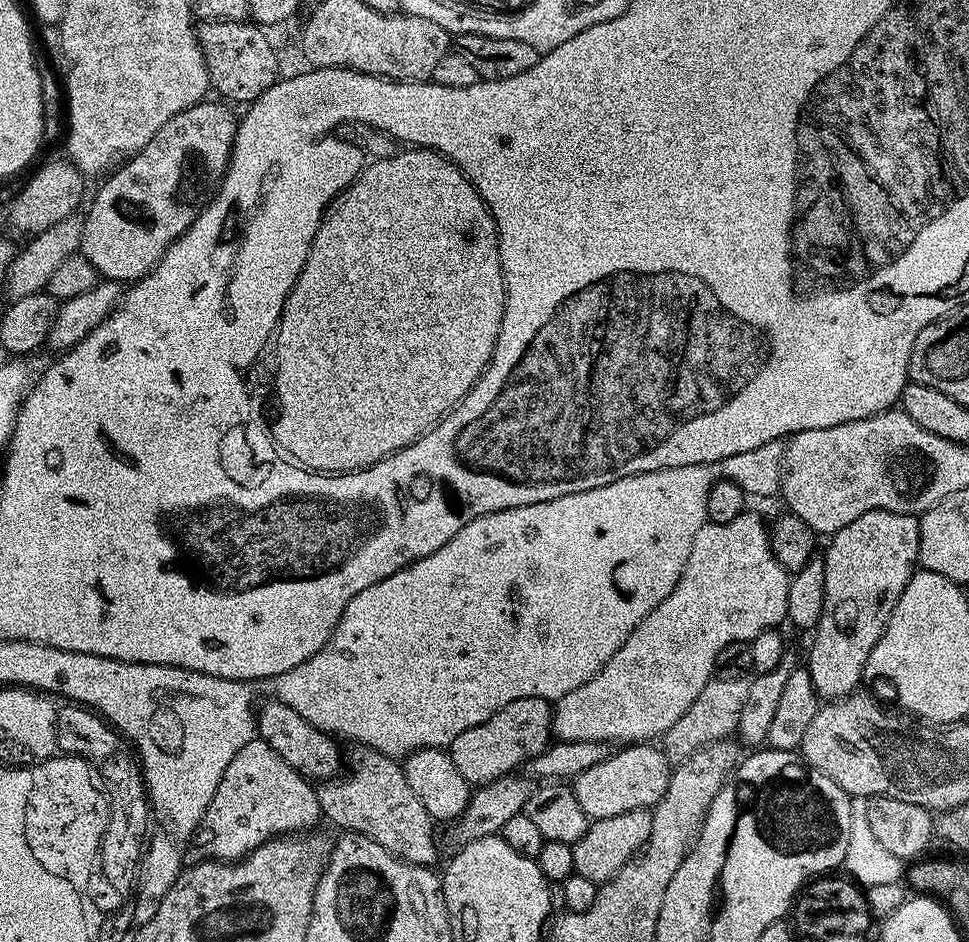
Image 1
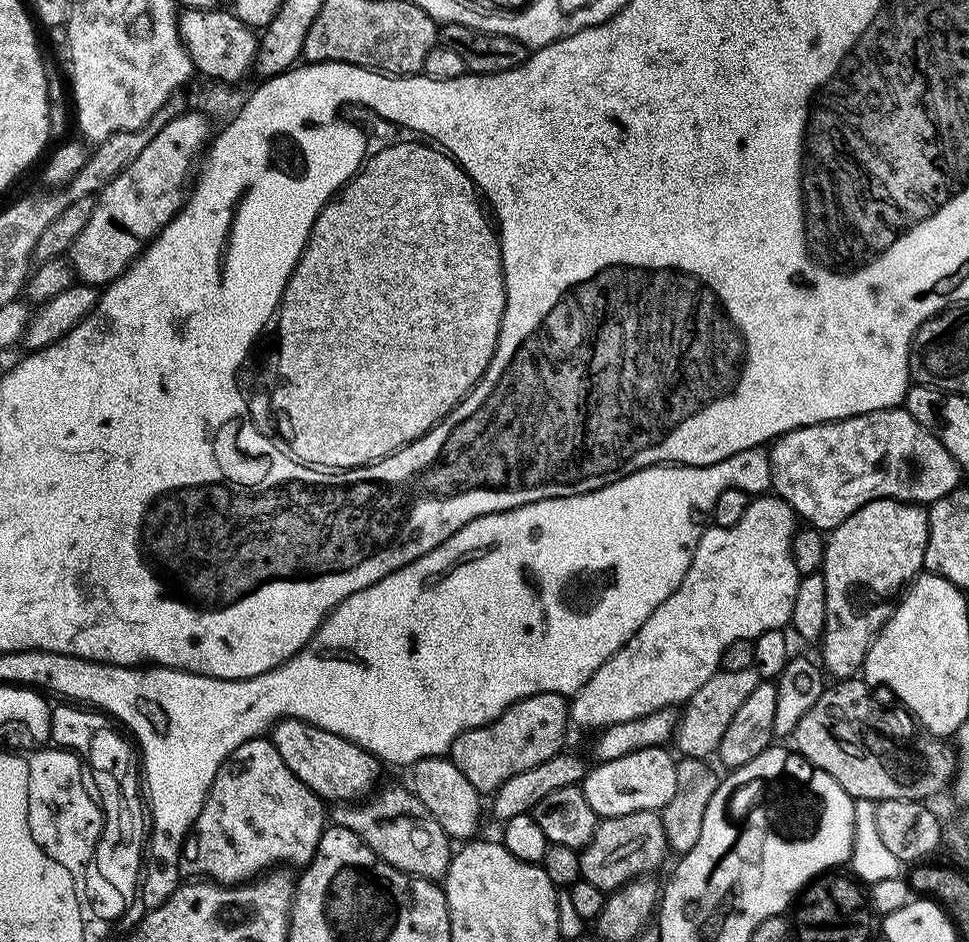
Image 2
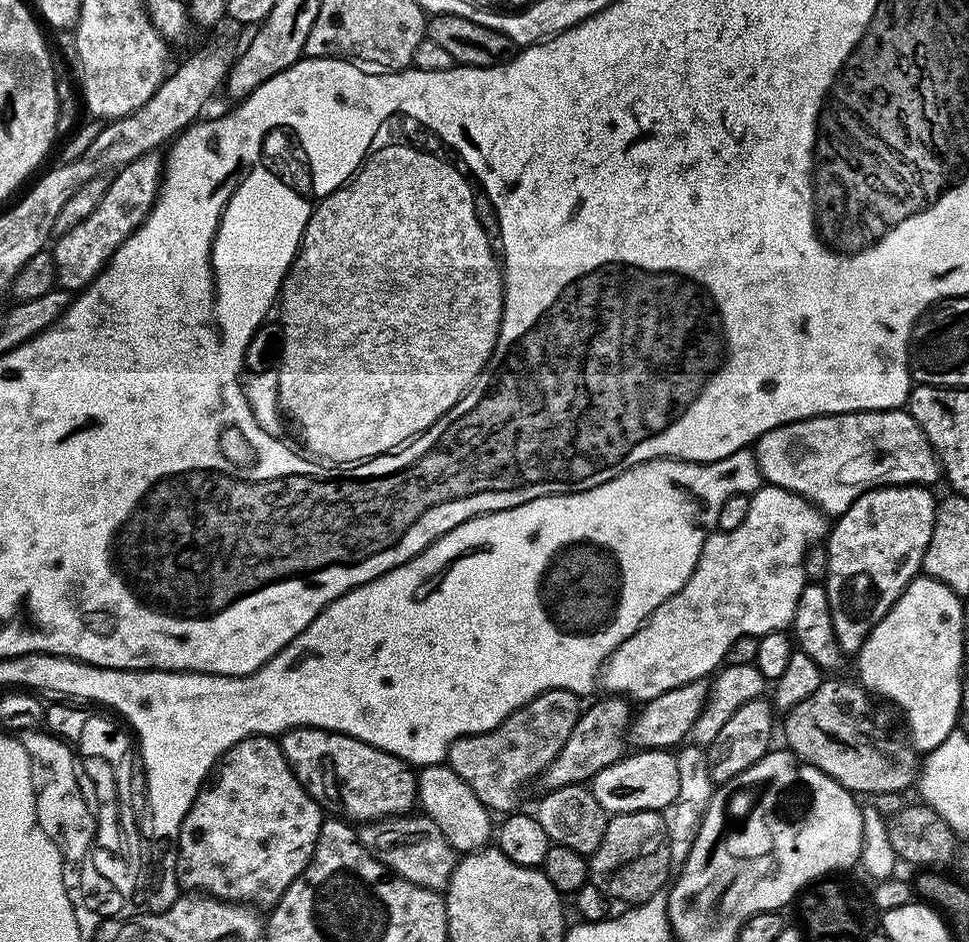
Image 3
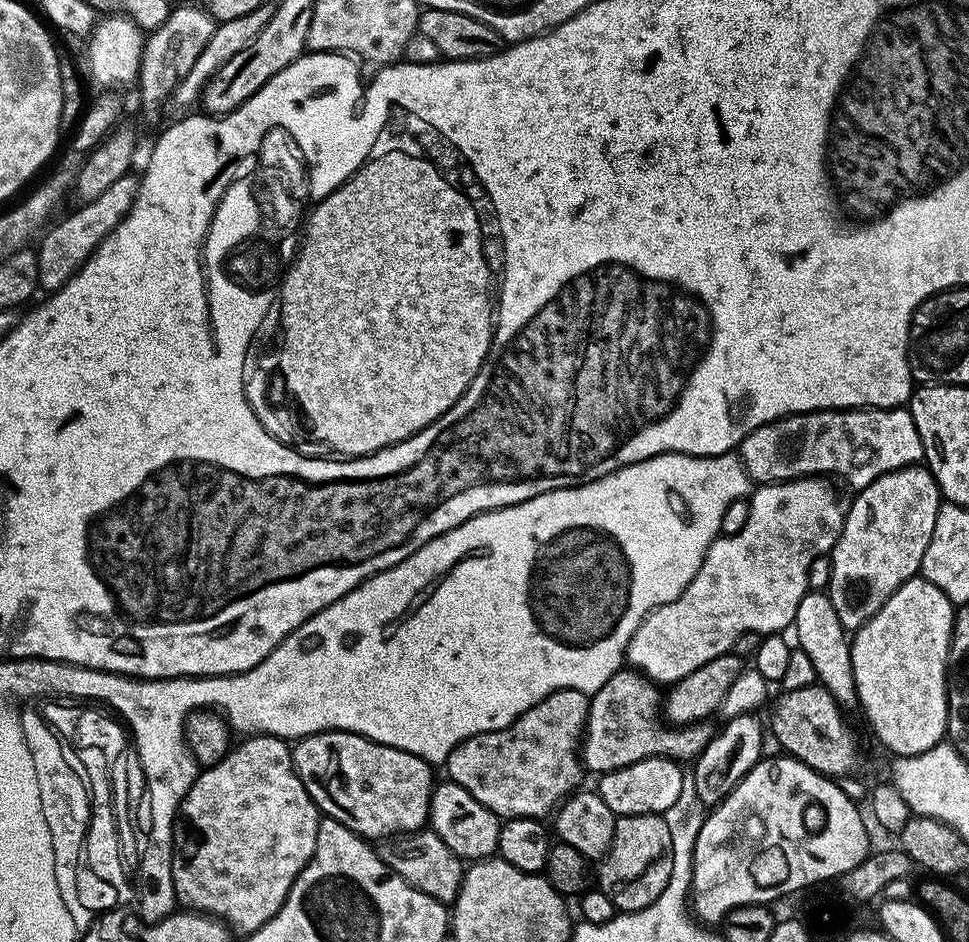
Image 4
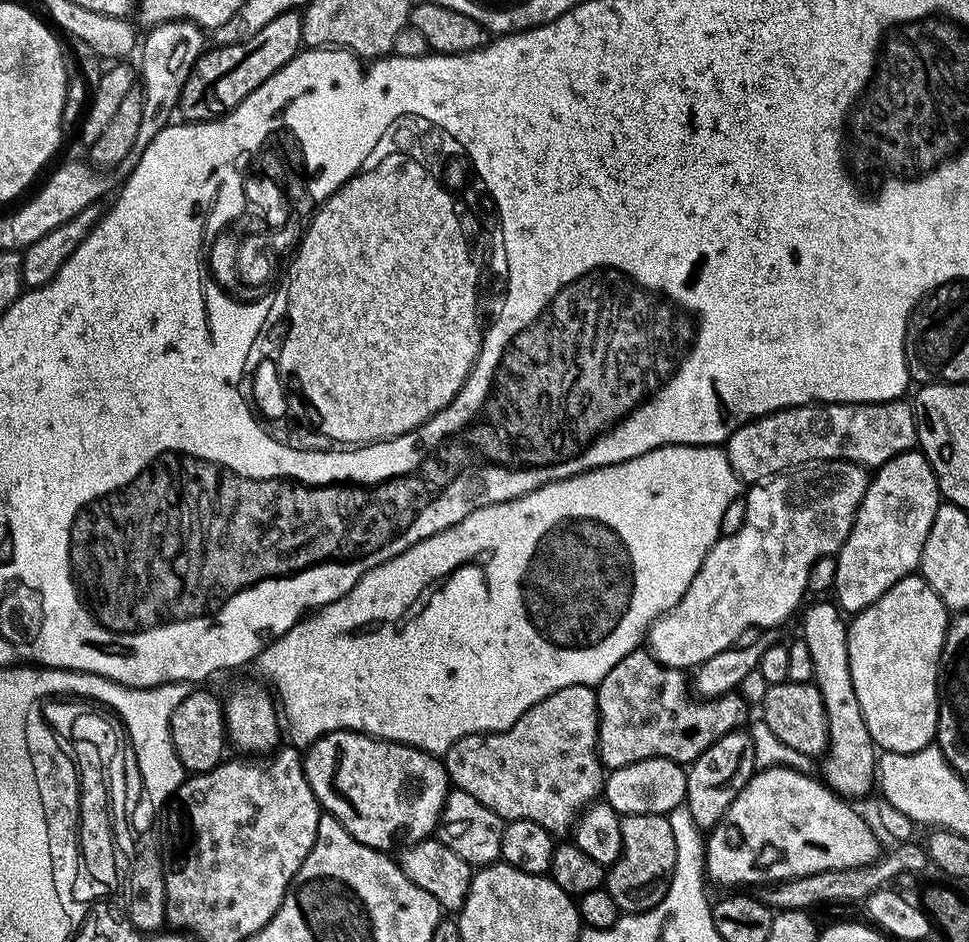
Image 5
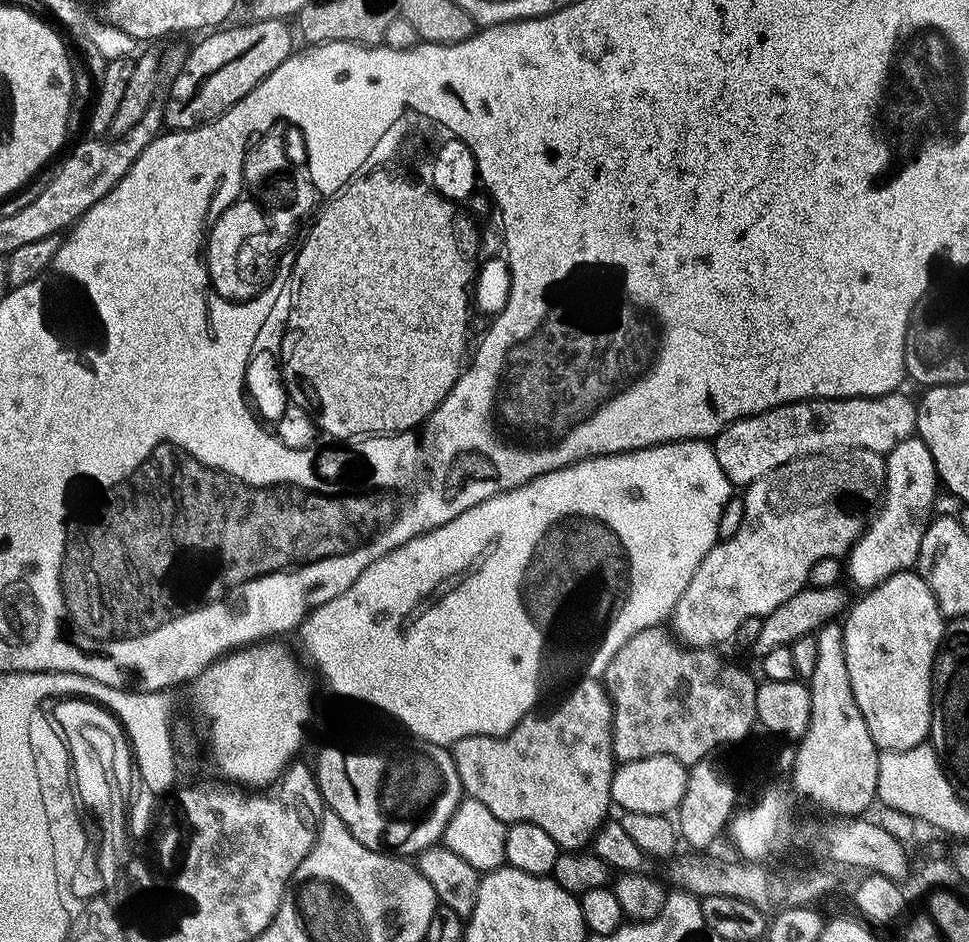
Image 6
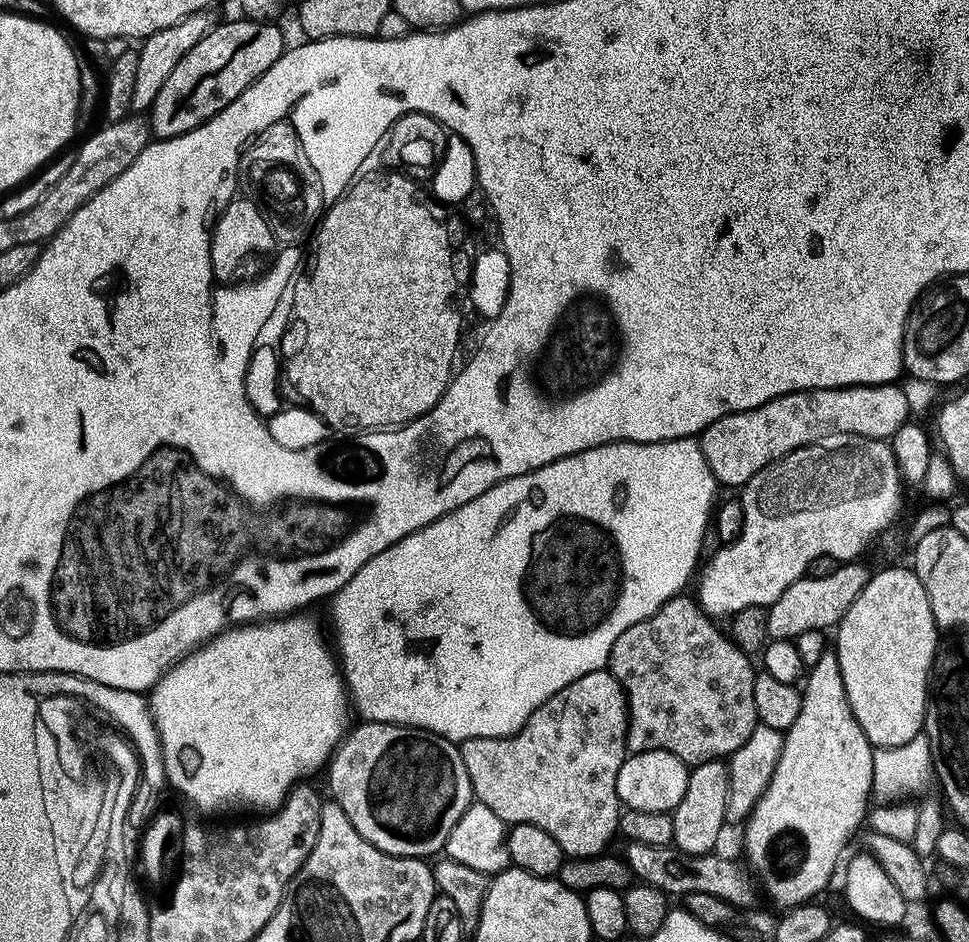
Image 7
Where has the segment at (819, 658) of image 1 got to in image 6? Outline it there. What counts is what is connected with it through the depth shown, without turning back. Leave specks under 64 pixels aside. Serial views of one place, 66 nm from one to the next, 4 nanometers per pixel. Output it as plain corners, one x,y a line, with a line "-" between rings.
909,436
886,453
882,495
875,505
872,521
863,525
860,537
846,553
846,580
859,590
877,588
886,578
909,571
915,565
922,534
933,515
936,488
938,477
934,458
919,436

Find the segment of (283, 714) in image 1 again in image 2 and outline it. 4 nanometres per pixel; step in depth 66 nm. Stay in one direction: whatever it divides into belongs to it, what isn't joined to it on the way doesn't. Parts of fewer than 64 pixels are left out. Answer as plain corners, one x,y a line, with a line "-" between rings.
289,716
272,725
270,739
274,750
282,754
282,762
286,762
286,766
298,774
300,781
325,802
356,802
367,797
377,787
381,761
353,740

